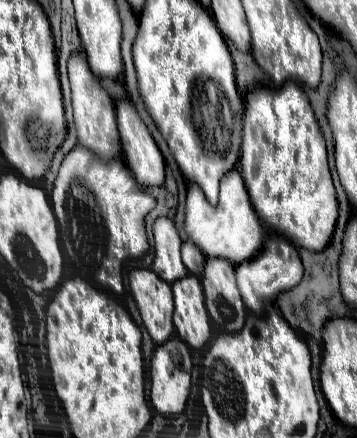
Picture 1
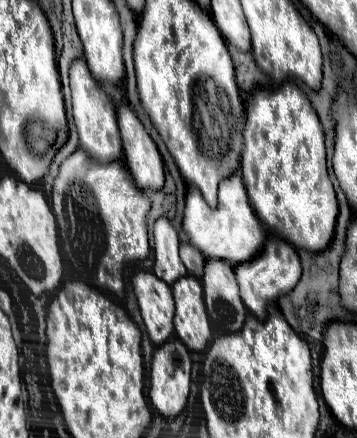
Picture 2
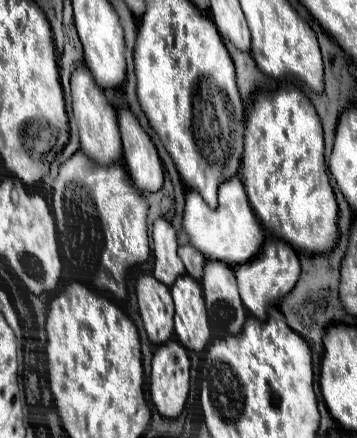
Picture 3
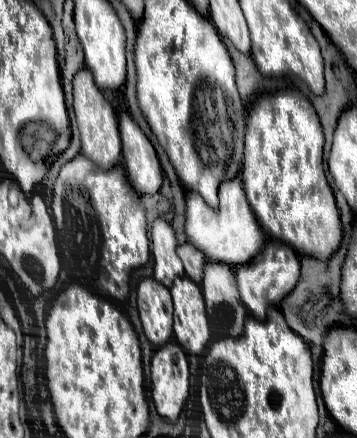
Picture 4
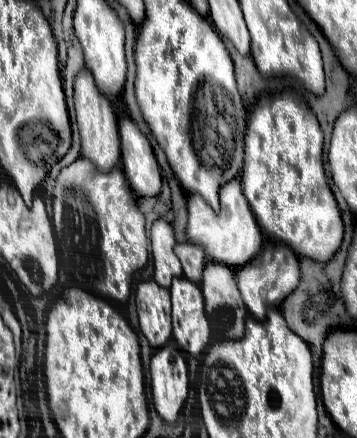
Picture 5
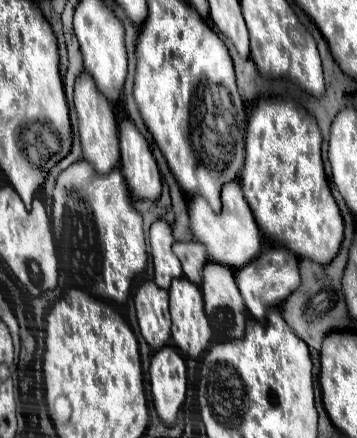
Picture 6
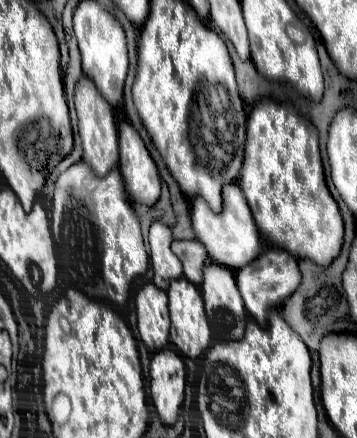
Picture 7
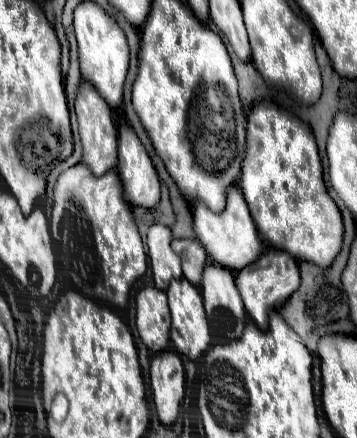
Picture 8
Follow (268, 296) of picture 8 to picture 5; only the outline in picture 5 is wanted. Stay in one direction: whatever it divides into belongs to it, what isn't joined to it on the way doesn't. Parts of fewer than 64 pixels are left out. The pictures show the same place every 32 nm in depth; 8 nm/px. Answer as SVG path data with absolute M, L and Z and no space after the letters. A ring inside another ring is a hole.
M268 244L252 262L236 270L236 280L249 313L255 319L264 321L267 306L279 306L290 292L296 290L300 282L298 256L286 244Z

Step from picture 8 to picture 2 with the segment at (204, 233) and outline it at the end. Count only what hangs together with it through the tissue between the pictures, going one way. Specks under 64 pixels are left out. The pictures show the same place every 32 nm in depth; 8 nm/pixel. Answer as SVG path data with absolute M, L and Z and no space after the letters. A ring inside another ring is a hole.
M230 176L230 182L222 182L222 200L218 202L218 208L204 208L198 204L198 198L186 198L186 210L184 210L184 230L190 238L190 244L200 248L206 258L218 258L224 262L230 262L232 266L242 264L244 260L250 260L256 256L256 252L262 248L264 242L264 228L256 214L250 208L248 196L244 192L244 184L240 176Z

